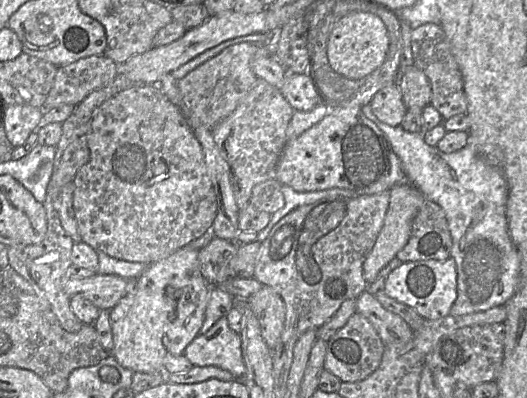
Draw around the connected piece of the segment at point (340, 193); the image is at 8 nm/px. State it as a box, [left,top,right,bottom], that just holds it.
[267,184,354,228]

